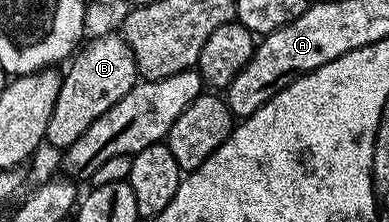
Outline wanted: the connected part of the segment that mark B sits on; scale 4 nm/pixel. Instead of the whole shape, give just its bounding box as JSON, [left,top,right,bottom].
[46,34,137,149]

